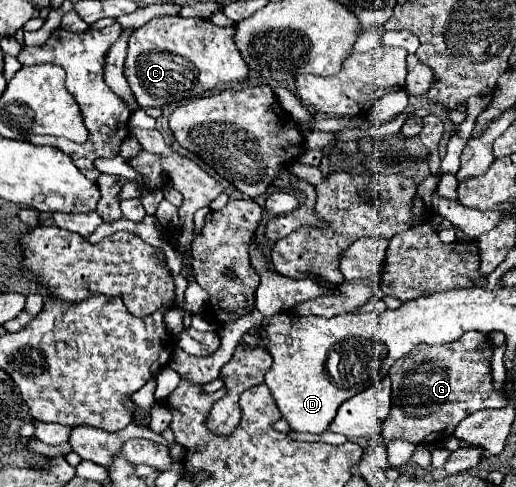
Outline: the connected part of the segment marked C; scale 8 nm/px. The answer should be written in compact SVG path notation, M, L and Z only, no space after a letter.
M155 17L129 37L125 57L125 79L139 107L163 107L181 99L211 93L233 81L245 81L249 67L235 41L233 27L217 27L209 19Z

